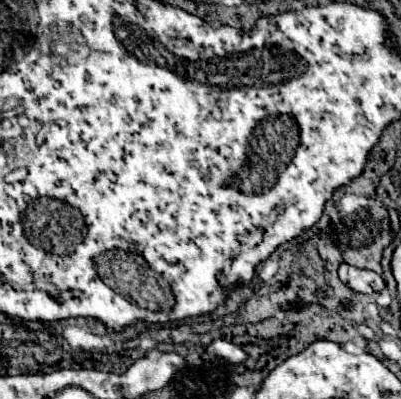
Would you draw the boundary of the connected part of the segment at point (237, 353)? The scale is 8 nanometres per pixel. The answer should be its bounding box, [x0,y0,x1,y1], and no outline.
[205,339,247,363]

